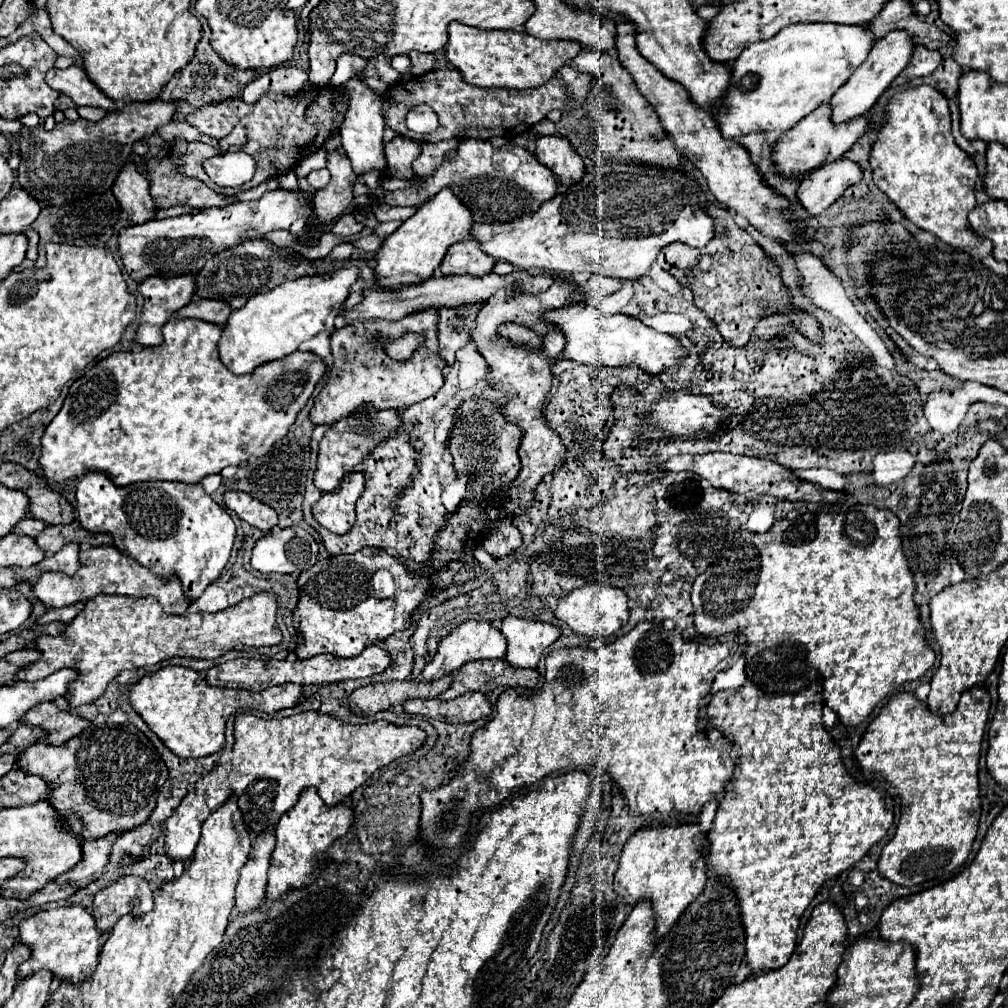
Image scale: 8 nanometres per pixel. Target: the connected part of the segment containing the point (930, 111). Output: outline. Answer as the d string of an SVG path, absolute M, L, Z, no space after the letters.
M918 86L918 88L896 94L888 102L886 110L888 110L888 122L878 132L878 140L874 142L870 150L870 166L874 172L874 184L918 228L936 234L942 242L954 246L956 250L964 250L970 256L976 256L976 258L988 256L992 252L992 242L972 232L968 224L968 212L976 206L974 188L978 180L978 168L974 160L964 150L960 150L952 138L952 128L950 128L952 118L948 110L948 100L940 92L936 92L936 88L932 86Z

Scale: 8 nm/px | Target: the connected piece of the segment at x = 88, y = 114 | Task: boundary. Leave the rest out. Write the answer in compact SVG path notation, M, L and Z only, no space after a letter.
M80 106L77 107L77 112L81 118L85 120L90 120L92 122L97 122L104 118L107 112L100 108L94 108L89 106Z

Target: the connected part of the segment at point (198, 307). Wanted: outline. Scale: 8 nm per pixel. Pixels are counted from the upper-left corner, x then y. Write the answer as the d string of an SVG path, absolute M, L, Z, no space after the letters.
M198 296L178 312L180 318L196 318L196 320L204 320L220 326L226 324L230 314L232 314L232 308L230 304L224 304L224 300L200 300Z

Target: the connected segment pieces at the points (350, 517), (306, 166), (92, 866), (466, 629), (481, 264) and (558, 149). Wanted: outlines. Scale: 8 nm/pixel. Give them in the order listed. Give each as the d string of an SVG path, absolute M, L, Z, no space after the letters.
M350 472L334 492L322 494L312 506L314 518L334 534L346 534L356 524L356 500L366 486L364 472Z
M320 148L312 154L308 154L304 160L300 160L300 166L296 168L298 176L308 176L312 170L320 170L326 166L326 152Z
M108 834L104 838L86 840L84 842L84 856L82 856L80 864L76 864L76 868L66 872L64 876L58 876L56 880L58 882L66 882L66 880L72 882L74 880L78 884L78 888L84 888L90 882L98 880L108 866L108 858L110 858L116 838L118 838L118 834Z
M464 622L460 624L452 634L448 634L440 646L436 656L432 658L432 662L422 670L422 680L424 682L432 682L438 680L442 676L448 676L452 672L456 672L458 668L462 668L466 662L472 660L496 660L496 658L504 658L506 656L506 640L504 636L498 632L498 628L494 628L490 622Z
M474 238L456 242L448 248L440 270L446 276L462 276L462 274L470 274L470 276L486 276L492 272L494 268L494 260L492 256L488 256L482 248L480 242Z
M560 134L540 136L536 140L536 158L550 168L562 184L578 182L584 176L584 162L570 144L568 138Z

